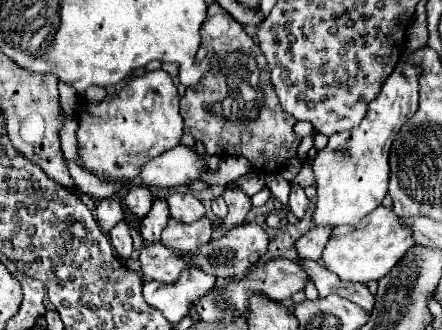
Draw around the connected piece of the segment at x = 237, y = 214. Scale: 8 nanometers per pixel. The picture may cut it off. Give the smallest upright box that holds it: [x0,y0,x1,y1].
[219,188,253,230]

